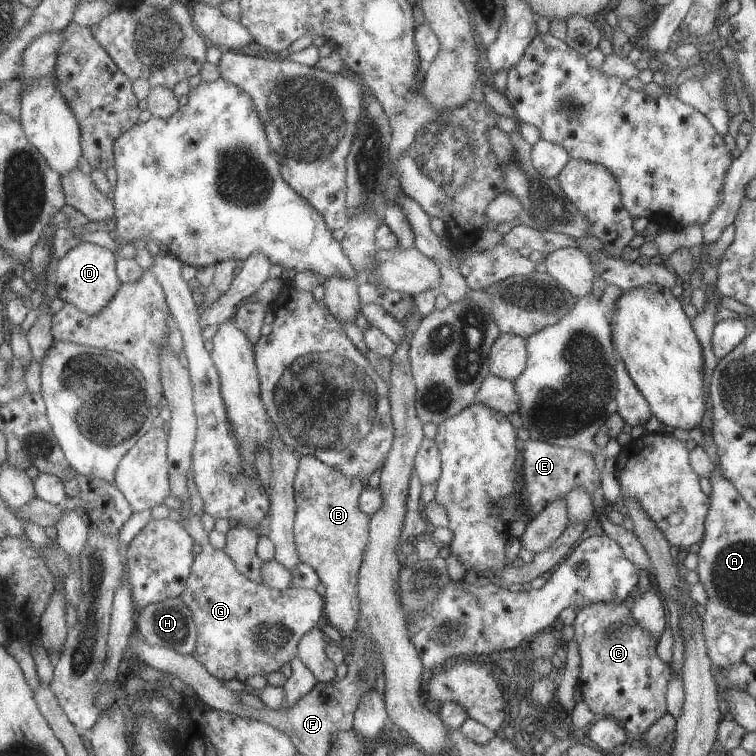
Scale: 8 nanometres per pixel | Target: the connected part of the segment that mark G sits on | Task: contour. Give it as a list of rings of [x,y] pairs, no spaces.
[[[191,512],[184,527],[202,546],[187,590],[181,596],[196,618],[199,636],[195,658],[219,680],[235,679],[244,685],[249,677],[266,677],[281,670],[284,664],[291,664],[299,656],[301,639],[319,622],[323,607],[319,592],[293,586],[267,586],[247,578],[225,550],[211,544],[202,513]]]

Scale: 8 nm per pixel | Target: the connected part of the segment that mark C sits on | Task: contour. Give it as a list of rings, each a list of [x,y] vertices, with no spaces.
[[[597,602],[580,608],[572,627],[580,658],[577,687],[580,689],[582,700],[591,712],[614,718],[626,732],[639,737],[666,713],[665,688],[671,678],[671,668],[655,653],[658,641],[651,638],[639,624],[635,624],[635,620],[631,618],[631,610],[625,602]]]

